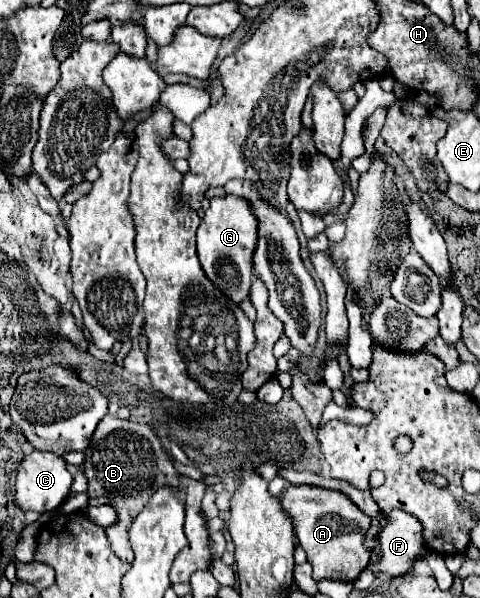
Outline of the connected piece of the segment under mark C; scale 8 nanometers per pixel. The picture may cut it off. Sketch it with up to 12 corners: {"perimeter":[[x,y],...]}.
{"perimeter":[[50,451],[24,455],[16,471],[16,503],[56,509],[72,473]]}

